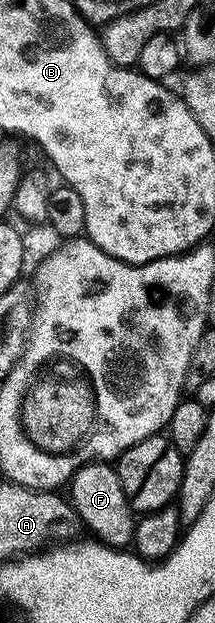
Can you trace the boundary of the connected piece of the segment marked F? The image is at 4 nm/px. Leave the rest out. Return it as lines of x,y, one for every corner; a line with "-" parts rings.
111,463
86,465
72,479
69,486
69,501
75,508
82,528
91,532
102,544
113,549
126,550
134,542
137,514
131,508
125,495
123,480
119,478
118,468

